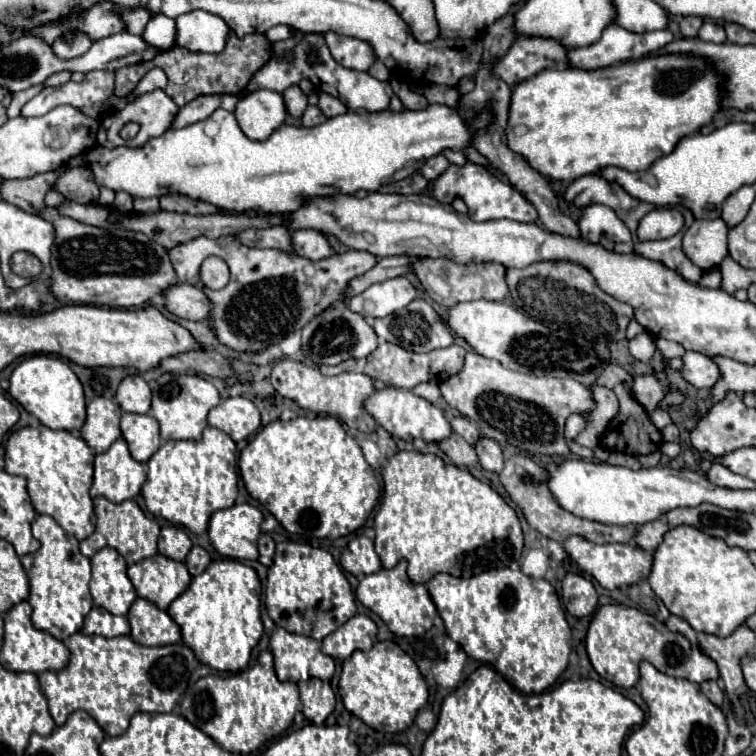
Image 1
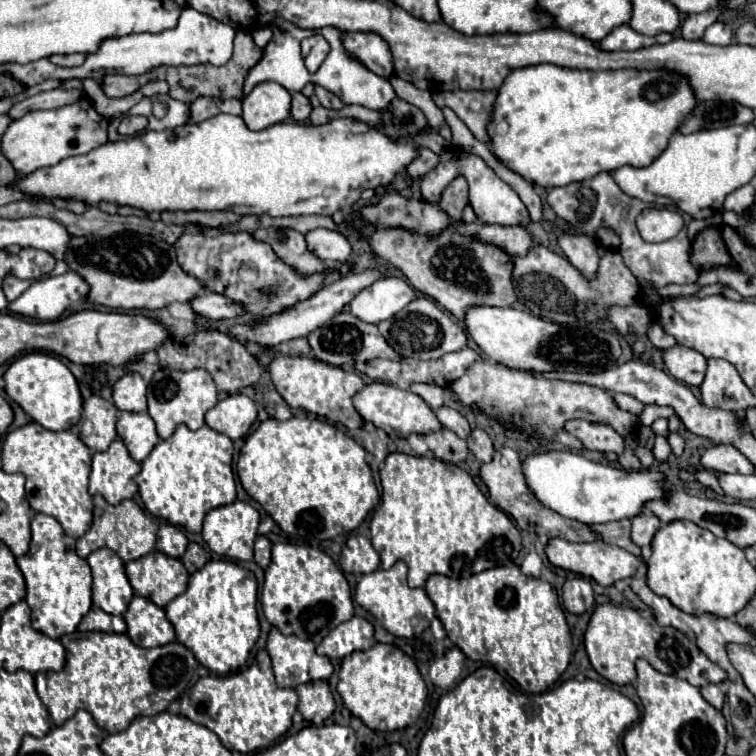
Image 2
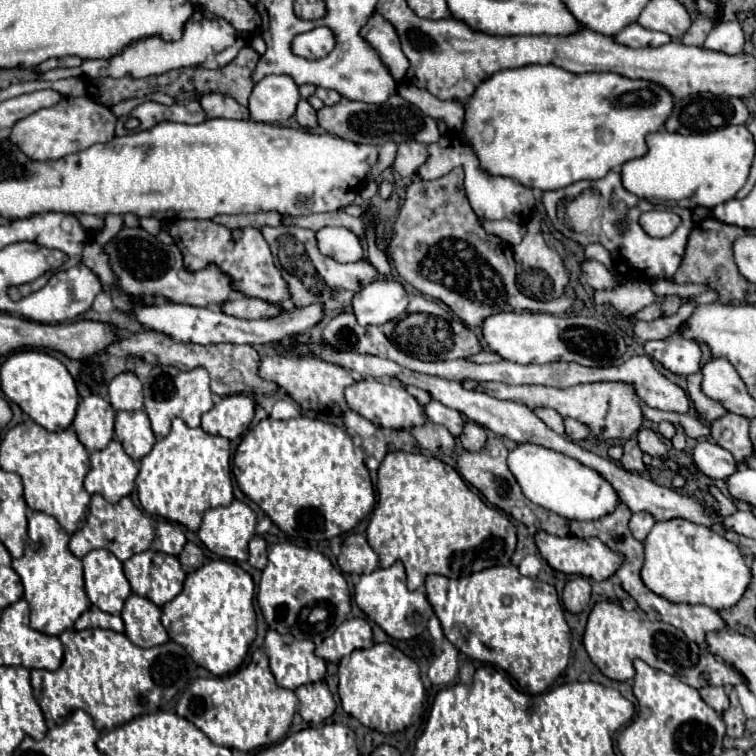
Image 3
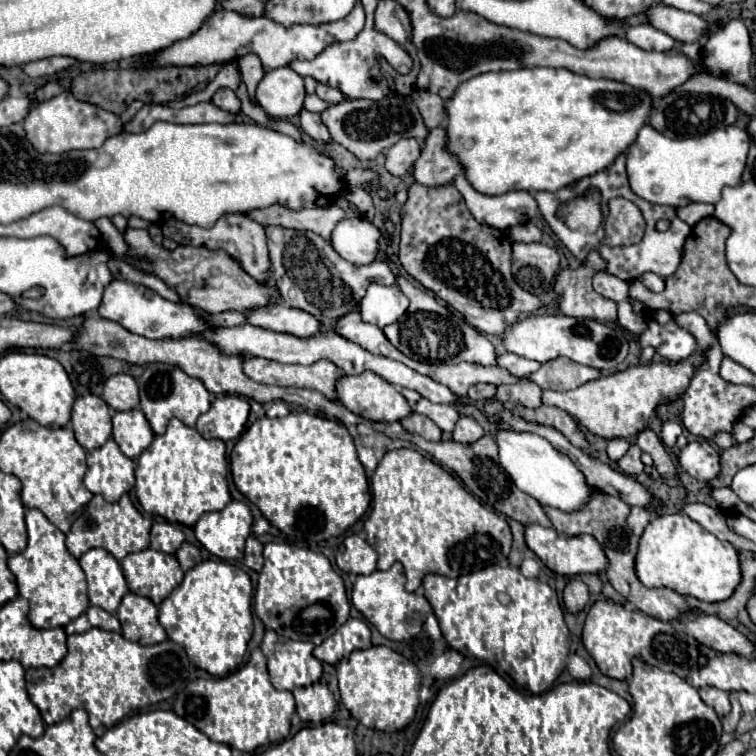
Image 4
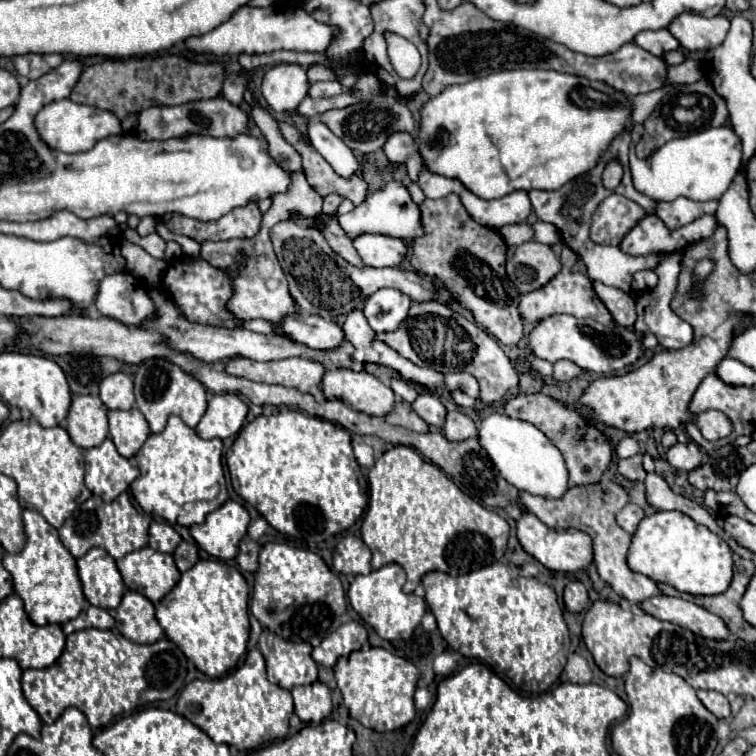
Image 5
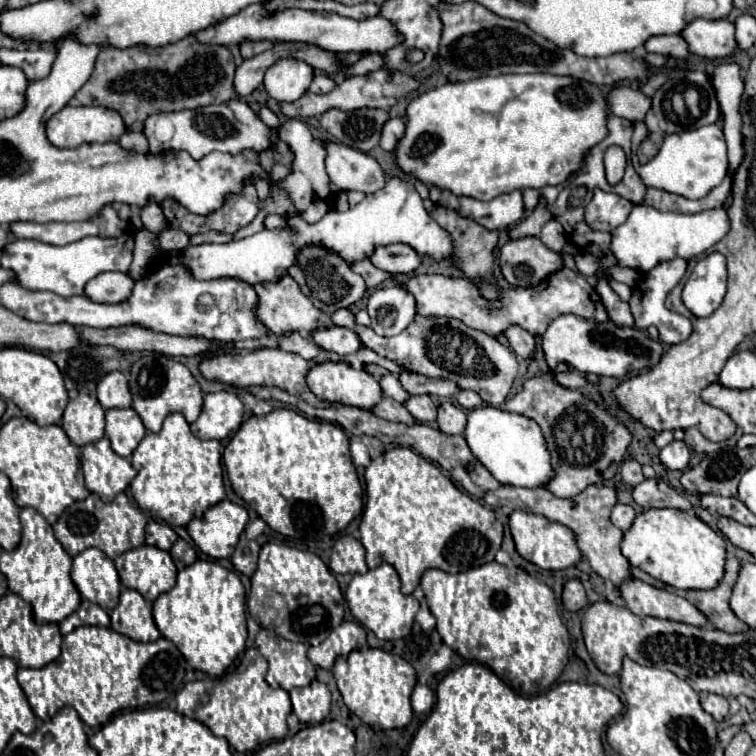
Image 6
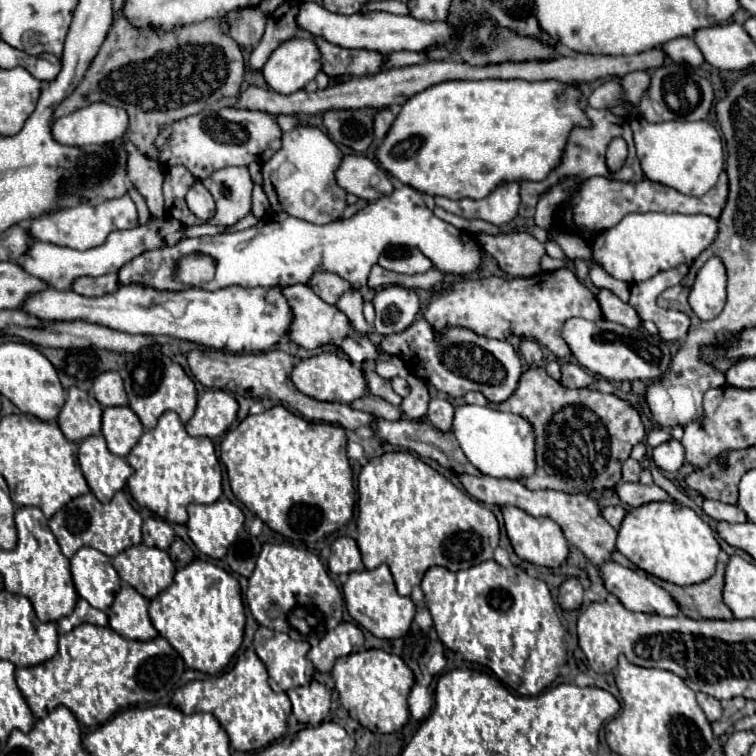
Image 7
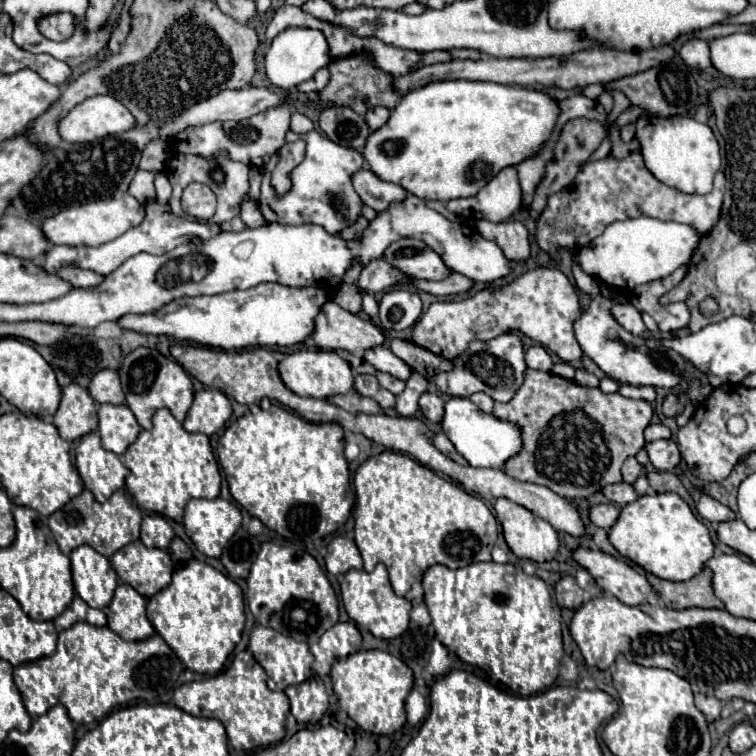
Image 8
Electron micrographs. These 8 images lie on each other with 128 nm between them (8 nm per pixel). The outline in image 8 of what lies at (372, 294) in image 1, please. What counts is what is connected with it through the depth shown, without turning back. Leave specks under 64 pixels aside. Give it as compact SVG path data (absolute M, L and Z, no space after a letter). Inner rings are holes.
M396 288L382 296L380 300L380 324L386 330L404 330L414 326L422 314L422 300L416 290Z

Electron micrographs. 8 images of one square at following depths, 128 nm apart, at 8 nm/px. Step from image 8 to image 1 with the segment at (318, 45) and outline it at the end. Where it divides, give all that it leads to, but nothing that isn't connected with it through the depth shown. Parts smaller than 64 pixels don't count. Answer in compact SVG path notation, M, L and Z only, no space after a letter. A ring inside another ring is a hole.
M256 90L240 98L236 106L236 120L250 140L266 140L286 118L282 94L274 90Z

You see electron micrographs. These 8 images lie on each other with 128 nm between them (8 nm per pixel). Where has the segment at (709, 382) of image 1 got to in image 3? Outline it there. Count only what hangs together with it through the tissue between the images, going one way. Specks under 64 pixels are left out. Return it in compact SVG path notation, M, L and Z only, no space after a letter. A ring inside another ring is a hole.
M680 332L672 334L672 338L652 340L644 344L648 356L656 358L662 366L666 366L674 374L692 374L700 368L700 348L696 342L684 338Z

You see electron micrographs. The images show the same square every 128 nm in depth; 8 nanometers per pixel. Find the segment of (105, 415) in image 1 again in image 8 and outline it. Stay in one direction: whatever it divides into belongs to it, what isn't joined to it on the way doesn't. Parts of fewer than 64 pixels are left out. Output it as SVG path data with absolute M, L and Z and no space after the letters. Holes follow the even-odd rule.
M76 384L62 388L62 400L54 414L54 426L58 428L60 436L68 442L74 442L84 434L96 430L96 402L92 400L86 388Z

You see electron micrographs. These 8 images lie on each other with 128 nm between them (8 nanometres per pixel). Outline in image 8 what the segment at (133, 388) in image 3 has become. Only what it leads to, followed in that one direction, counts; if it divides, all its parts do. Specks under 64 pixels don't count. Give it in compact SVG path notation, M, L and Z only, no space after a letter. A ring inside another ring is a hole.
M100 370L100 374L92 378L88 392L100 404L124 404L120 378L114 370Z

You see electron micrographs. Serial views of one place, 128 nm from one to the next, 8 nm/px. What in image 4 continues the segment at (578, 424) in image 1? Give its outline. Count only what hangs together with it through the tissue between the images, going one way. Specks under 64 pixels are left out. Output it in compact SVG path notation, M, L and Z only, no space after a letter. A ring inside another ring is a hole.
M516 404L512 408L512 414L516 414L518 418L524 418L526 422L534 422L534 424L544 424L544 426L552 426L556 430L560 430L570 442L572 446L580 446L580 450L588 448L588 440L584 438L584 434L580 432L578 424L572 420L572 416L556 406L538 406L538 408L526 408Z

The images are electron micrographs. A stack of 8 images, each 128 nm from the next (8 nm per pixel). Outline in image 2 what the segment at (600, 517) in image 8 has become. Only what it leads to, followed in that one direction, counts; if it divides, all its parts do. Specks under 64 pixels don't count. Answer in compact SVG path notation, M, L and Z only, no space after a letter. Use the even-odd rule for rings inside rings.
M644 510L636 518L632 518L632 542L638 544L642 550L648 550L658 528L660 520L652 512Z

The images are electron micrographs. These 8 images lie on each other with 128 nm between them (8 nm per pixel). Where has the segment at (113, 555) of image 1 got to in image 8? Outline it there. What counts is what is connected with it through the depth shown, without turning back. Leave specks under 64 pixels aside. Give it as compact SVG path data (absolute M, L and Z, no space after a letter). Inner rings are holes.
M84 544L70 554L70 562L76 594L92 608L106 608L118 584L116 572L112 570L108 558Z

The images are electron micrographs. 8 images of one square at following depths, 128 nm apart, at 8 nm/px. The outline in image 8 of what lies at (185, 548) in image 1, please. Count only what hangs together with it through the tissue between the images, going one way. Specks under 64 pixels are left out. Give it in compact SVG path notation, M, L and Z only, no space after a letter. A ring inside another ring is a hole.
M160 514L144 516L140 540L146 546L152 546L152 548L168 548L172 536L174 536L172 526L166 522L164 516L160 516Z

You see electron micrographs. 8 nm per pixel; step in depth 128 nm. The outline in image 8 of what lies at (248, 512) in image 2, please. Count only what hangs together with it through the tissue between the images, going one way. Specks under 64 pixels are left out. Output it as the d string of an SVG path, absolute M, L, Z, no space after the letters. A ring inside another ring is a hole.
M220 496L212 500L190 500L182 524L188 538L204 556L220 558L226 542L240 528L242 514Z

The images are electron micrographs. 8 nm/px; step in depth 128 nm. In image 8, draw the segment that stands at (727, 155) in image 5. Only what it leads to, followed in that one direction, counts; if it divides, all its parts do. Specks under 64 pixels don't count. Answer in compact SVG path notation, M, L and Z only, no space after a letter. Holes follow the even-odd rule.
M646 116L636 122L636 138L642 148L646 168L666 186L686 194L708 194L714 174L720 168L720 146L706 124L692 118Z

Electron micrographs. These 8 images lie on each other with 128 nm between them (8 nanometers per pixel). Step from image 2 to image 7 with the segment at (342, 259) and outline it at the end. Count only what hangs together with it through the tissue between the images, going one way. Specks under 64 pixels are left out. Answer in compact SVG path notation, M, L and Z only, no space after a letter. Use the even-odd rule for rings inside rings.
M388 246L380 254L378 264L386 270L400 274L424 274L434 268L430 258L426 258L420 250L410 246Z

